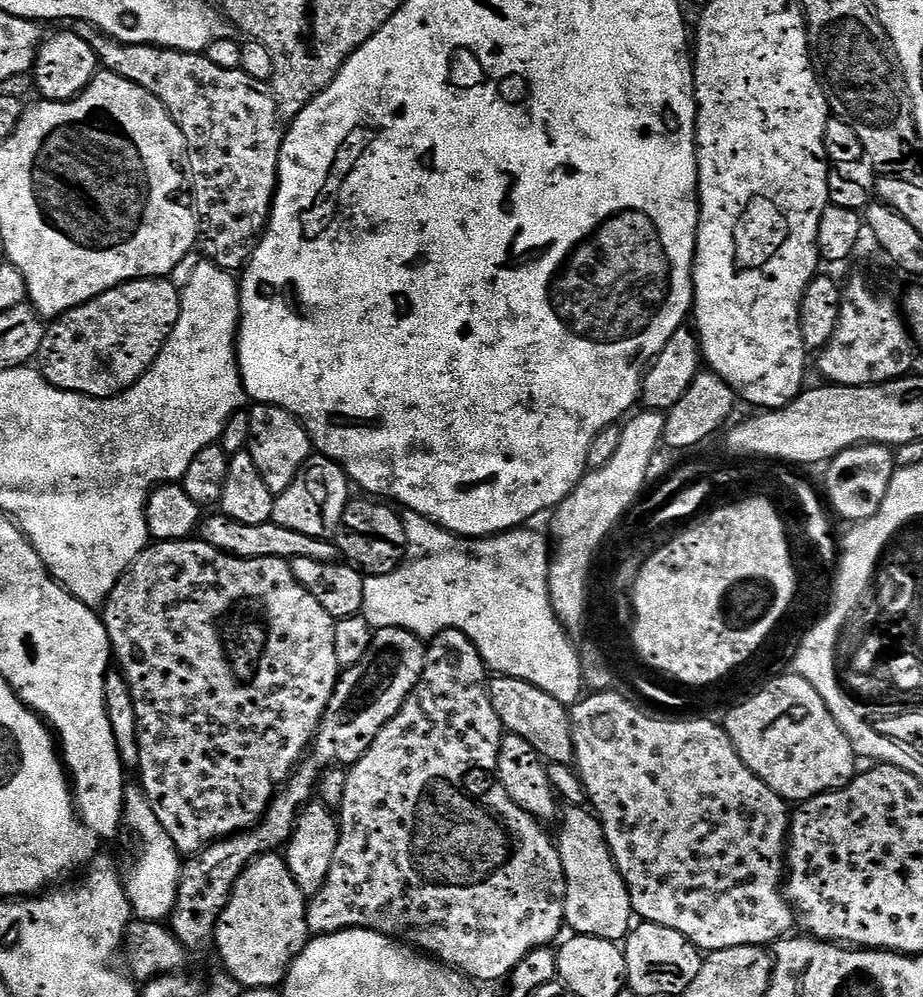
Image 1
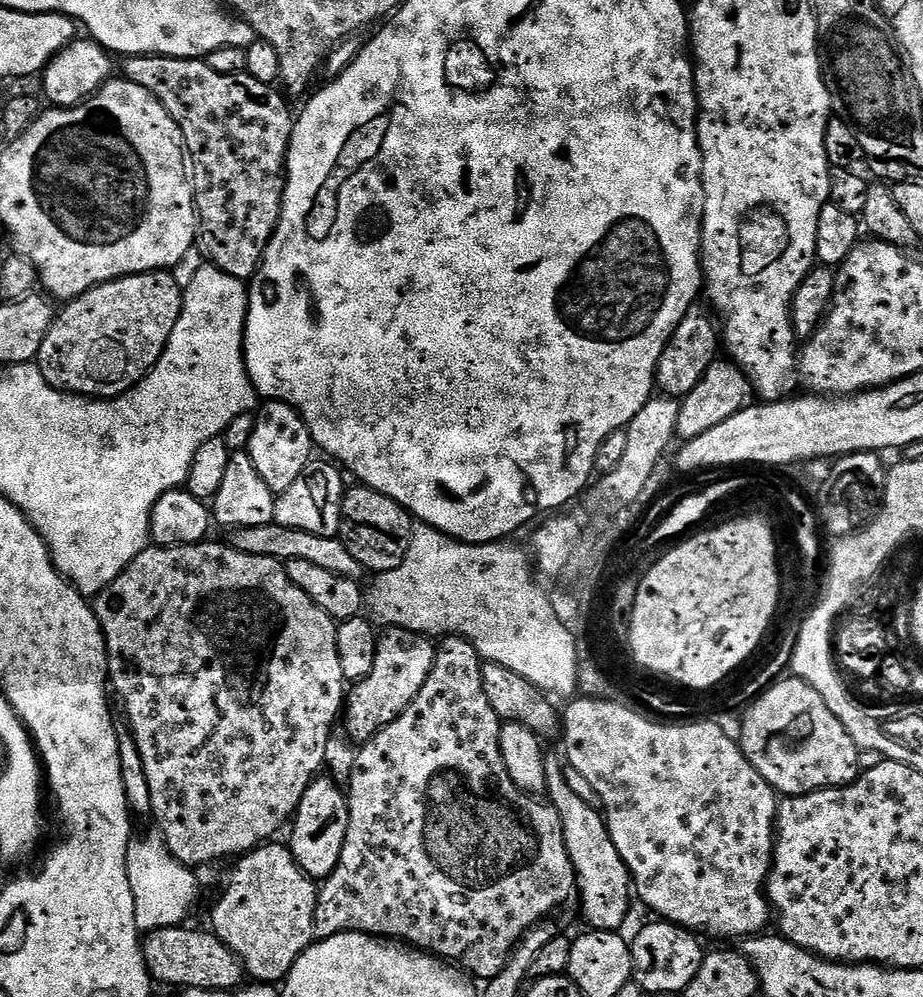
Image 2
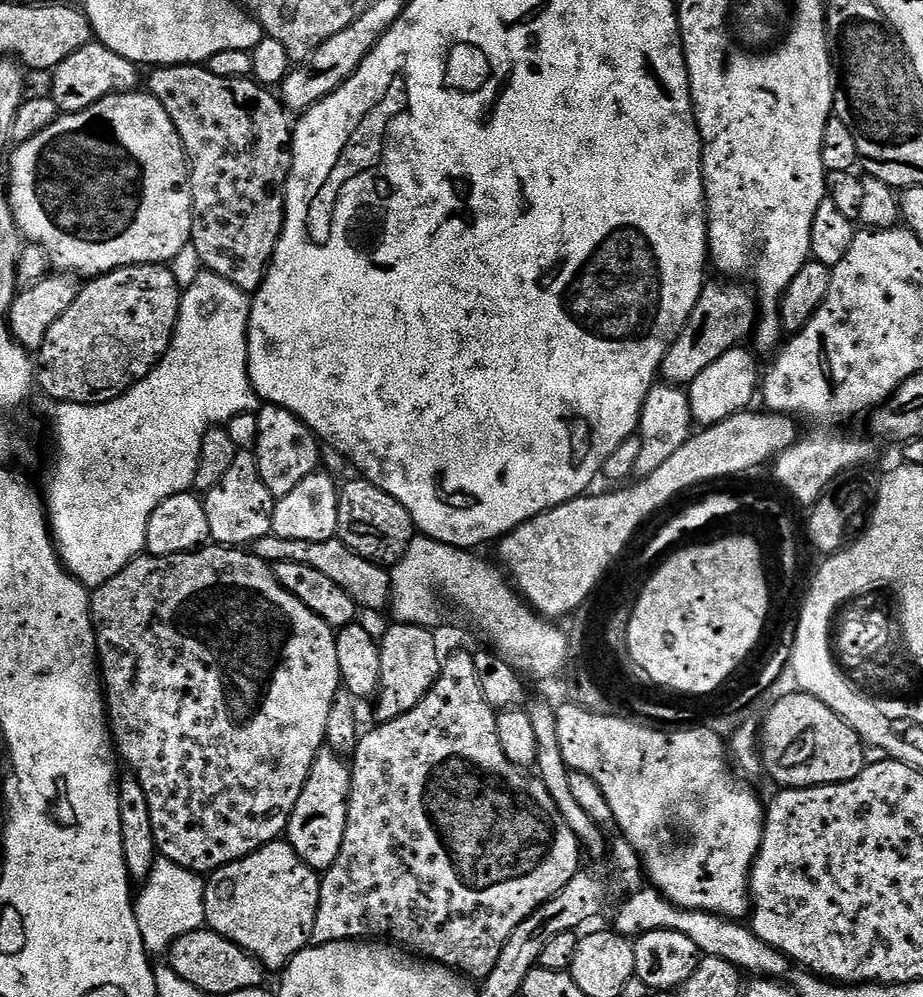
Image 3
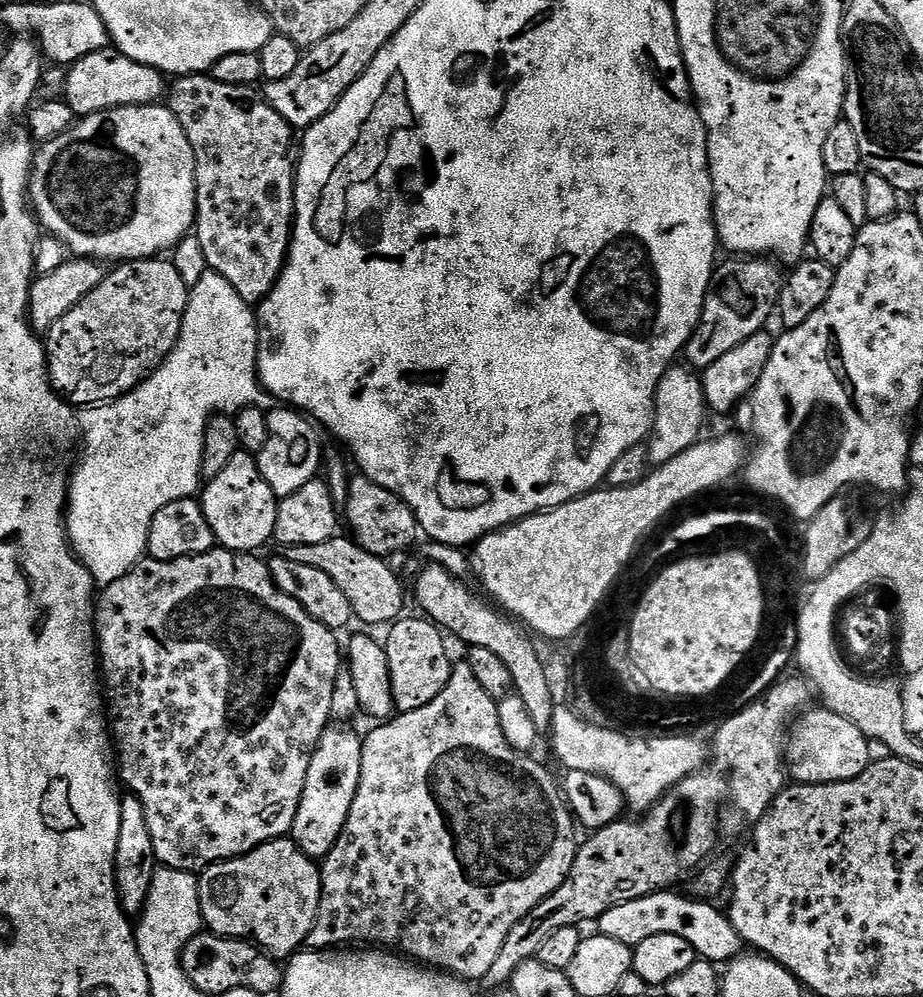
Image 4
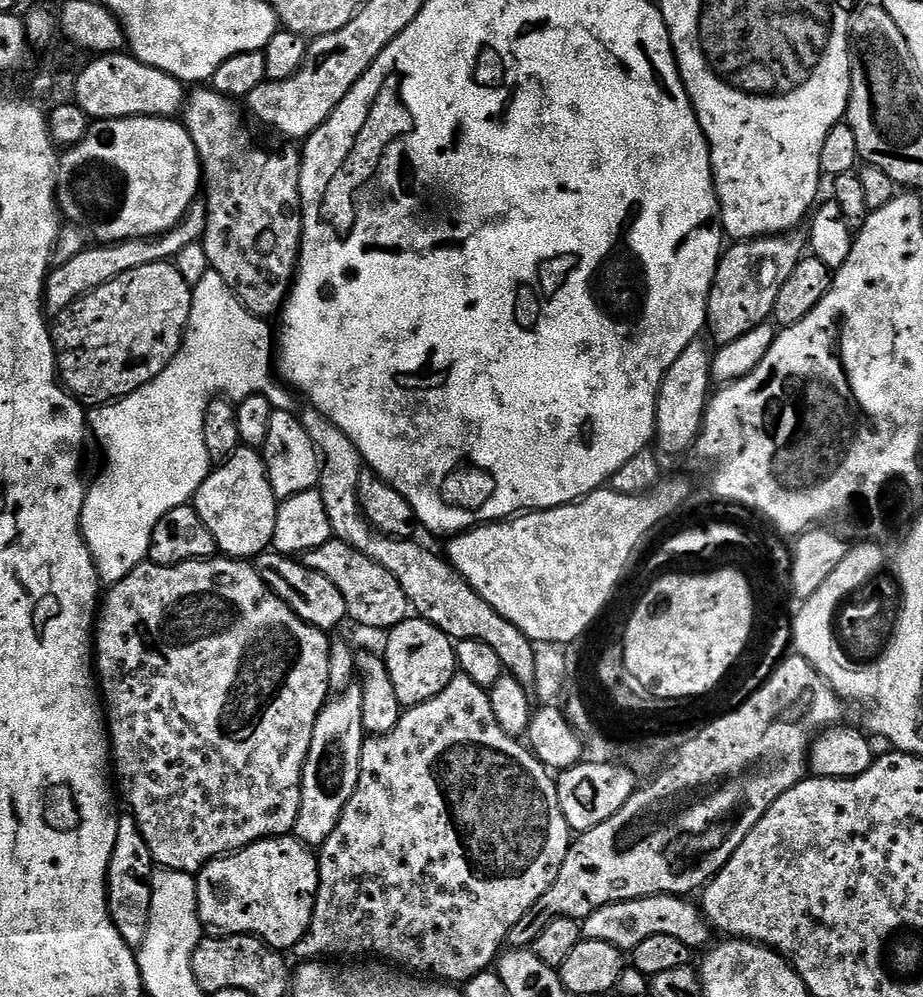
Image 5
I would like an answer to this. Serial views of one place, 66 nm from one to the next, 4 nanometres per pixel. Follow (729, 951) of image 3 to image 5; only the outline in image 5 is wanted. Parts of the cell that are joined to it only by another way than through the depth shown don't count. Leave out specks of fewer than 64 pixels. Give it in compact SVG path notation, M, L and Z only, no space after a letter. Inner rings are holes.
M647 896L641 900L623 900L602 906L582 921L583 939L606 942L619 948L621 953L628 954L632 949L642 946L646 938L669 936L678 938L678 942L685 944L689 950L696 950L707 942L710 925L704 919L703 911L690 901L679 896Z

